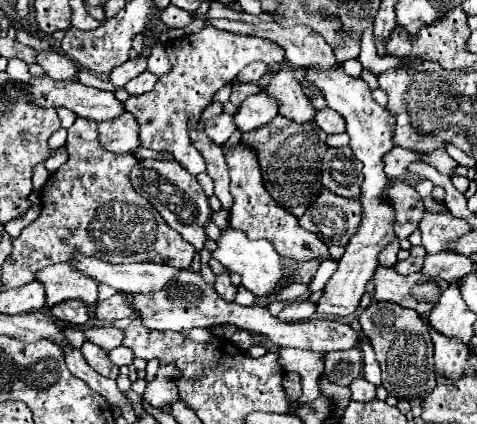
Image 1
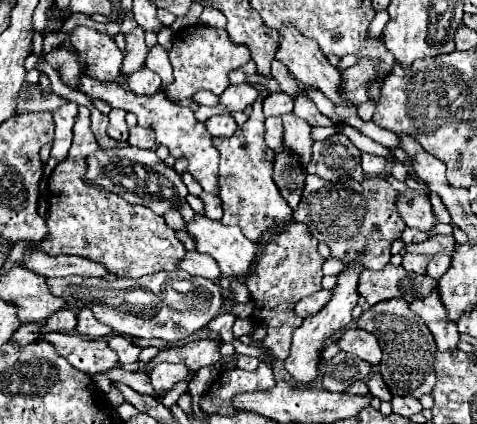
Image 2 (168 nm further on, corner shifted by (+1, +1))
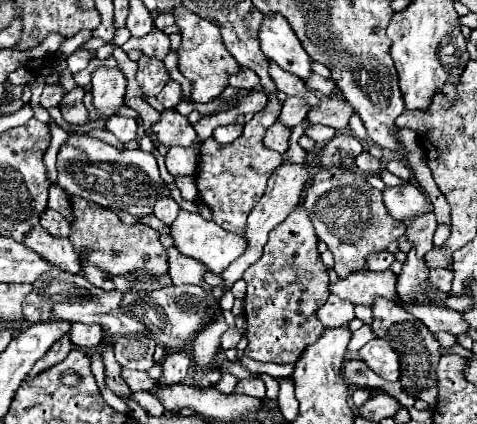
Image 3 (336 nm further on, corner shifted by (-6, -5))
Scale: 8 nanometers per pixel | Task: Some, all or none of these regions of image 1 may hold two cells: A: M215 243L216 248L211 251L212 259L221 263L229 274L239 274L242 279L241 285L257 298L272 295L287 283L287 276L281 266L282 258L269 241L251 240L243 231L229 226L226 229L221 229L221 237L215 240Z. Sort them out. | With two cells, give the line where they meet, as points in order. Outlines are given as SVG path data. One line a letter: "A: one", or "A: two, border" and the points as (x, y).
A: one

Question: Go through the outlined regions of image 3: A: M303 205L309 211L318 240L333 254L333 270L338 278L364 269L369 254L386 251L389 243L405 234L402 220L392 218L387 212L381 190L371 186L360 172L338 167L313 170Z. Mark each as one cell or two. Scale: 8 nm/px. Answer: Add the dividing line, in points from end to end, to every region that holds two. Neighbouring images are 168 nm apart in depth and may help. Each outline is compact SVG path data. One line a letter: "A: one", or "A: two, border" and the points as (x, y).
A: one

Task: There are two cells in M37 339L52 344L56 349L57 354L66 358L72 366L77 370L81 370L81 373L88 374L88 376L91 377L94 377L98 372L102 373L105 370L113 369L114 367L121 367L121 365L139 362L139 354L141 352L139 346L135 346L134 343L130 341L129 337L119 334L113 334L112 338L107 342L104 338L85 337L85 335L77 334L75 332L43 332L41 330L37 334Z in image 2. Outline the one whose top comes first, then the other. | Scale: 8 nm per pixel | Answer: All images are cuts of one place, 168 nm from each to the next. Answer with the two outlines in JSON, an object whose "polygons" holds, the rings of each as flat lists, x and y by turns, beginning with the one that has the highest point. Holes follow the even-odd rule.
{"polygons":[[[41,330,37,334,37,339,52,344,57,354,88,376,94,377,98,372,121,367,117,355,104,338,85,337,75,332]],[[113,334,112,338,108,340,108,346,110,346,111,350,117,355,121,365,139,362,141,349,139,346,135,346,134,343,130,341,129,337]]]}

